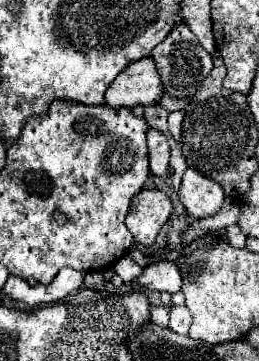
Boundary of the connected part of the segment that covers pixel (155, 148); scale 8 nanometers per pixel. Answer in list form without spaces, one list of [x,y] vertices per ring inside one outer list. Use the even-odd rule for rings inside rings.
[[[147,130],[147,144],[149,144],[149,162],[151,162],[151,172],[155,176],[165,176],[169,168],[169,144],[167,138],[155,130]]]

